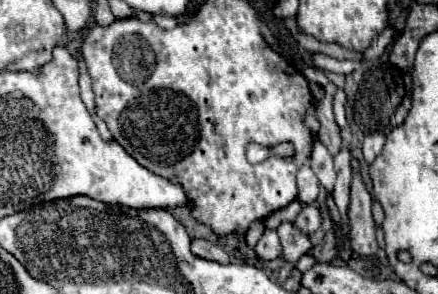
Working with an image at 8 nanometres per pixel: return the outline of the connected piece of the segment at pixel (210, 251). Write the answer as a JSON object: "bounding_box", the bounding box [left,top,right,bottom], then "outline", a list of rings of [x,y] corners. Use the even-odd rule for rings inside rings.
{"bounding_box":[191,239,229,263],"outline":[[[193,239],[191,249],[197,257],[211,259],[211,261],[217,261],[217,263],[229,263],[229,255],[225,253],[225,249],[207,241],[207,239]]]}

